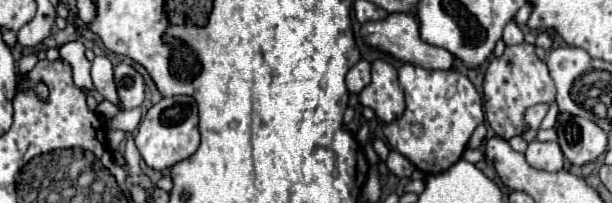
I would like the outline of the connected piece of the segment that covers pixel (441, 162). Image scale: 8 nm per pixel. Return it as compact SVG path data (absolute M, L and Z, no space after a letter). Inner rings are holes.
M408 62L398 70L398 78L406 94L406 110L394 122L384 124L388 146L426 174L450 170L462 158L474 128L484 122L480 94L458 70L426 70ZM412 122L420 122L424 126L426 134L422 138L414 138L410 134Z

